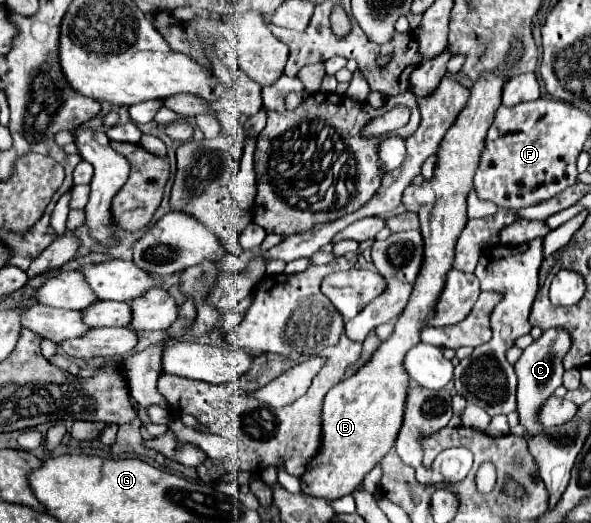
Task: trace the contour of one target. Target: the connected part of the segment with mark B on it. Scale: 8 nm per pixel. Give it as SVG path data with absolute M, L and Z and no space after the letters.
M486 71L482 79L474 83L468 107L464 107L460 121L454 123L452 131L448 131L444 143L440 145L440 163L436 165L436 175L432 181L424 181L420 187L408 185L404 189L402 203L408 211L418 213L422 225L420 231L426 243L424 271L416 281L408 305L396 321L392 337L380 345L380 349L358 373L342 379L326 393L320 409L320 447L306 471L300 475L300 487L304 495L322 497L326 501L336 501L344 495L350 495L356 487L362 485L366 473L372 471L394 447L404 415L404 395L410 381L402 359L406 351L420 341L420 327L424 325L422 319L432 315L432 303L436 301L436 295L440 295L440 287L444 287L446 271L452 267L456 239L468 221L466 195L472 189L472 177L478 167L484 135L494 119L496 109L500 107L500 87L504 81L506 79L500 73Z

